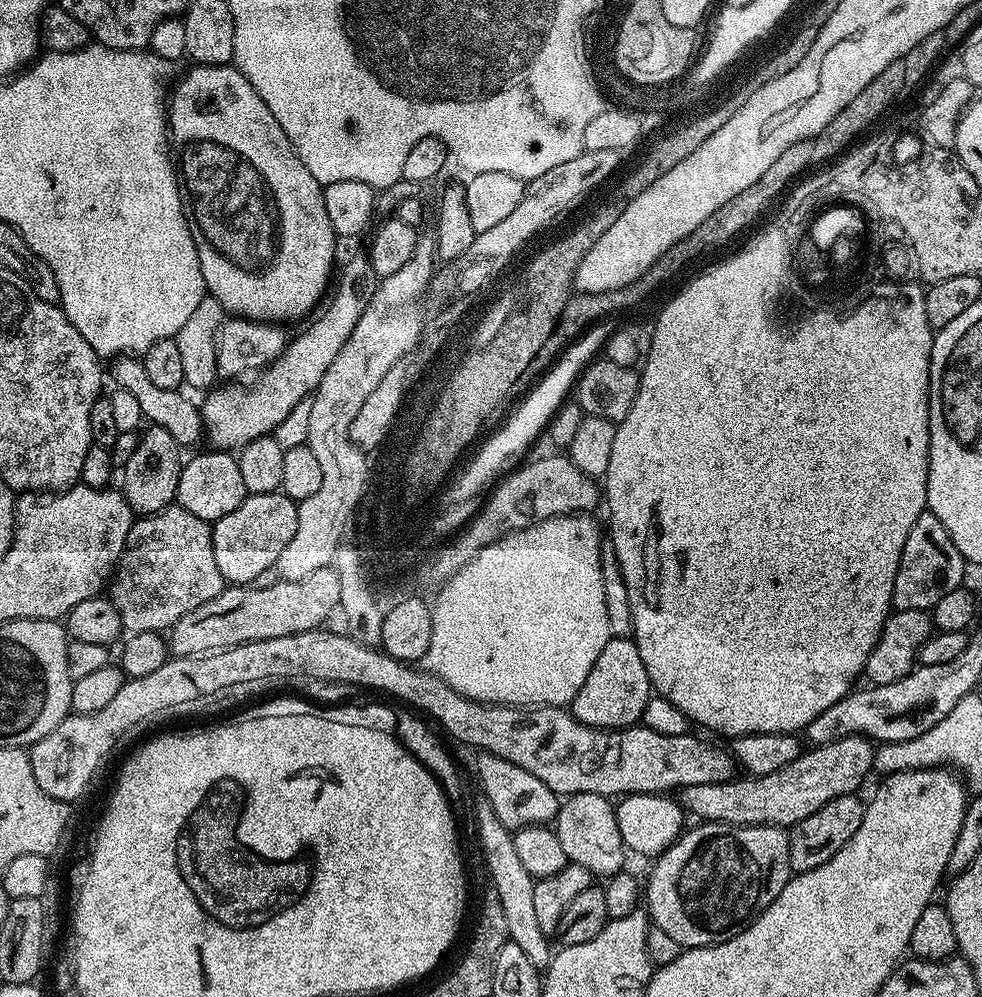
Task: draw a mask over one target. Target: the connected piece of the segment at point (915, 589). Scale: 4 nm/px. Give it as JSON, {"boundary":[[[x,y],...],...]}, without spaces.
{"boundary":[[[926,510],[918,522],[914,522],[910,535],[906,537],[906,546],[902,546],[902,558],[894,578],[893,609],[897,612],[931,610],[938,598],[943,598],[950,594],[950,590],[965,583],[964,568],[966,569],[964,556],[958,554],[958,546],[954,546],[950,534],[946,534],[946,526],[942,526],[936,515]]]}

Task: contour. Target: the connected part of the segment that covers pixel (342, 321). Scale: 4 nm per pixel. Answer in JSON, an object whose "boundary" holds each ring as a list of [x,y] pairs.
{"boundary":[[[352,256],[349,258],[348,261],[345,262],[344,265],[341,263],[338,268],[338,280],[340,276],[340,282],[337,284],[335,283],[334,291],[331,293],[330,299],[327,301],[328,309],[325,310],[324,313],[321,314],[320,317],[317,318],[316,321],[313,322],[312,325],[309,326],[308,329],[305,330],[305,332],[300,332],[297,334],[297,336],[293,335],[291,339],[289,339],[288,345],[282,350],[282,354],[280,357],[278,357],[277,360],[275,360],[274,363],[271,364],[271,366],[264,371],[261,371],[259,375],[257,375],[255,378],[257,380],[252,380],[249,382],[248,385],[245,386],[245,388],[239,388],[239,383],[236,382],[228,382],[225,384],[228,384],[225,386],[225,388],[219,388],[219,386],[213,387],[211,391],[207,393],[208,396],[204,400],[204,404],[201,403],[199,405],[200,410],[200,416],[204,420],[204,426],[202,429],[203,435],[206,437],[208,436],[208,440],[213,449],[216,450],[239,450],[244,447],[244,445],[248,444],[250,441],[252,441],[254,438],[258,438],[259,436],[267,436],[269,434],[275,433],[276,427],[280,425],[282,422],[282,418],[286,418],[286,414],[290,414],[290,410],[294,410],[294,406],[298,406],[299,404],[305,403],[306,398],[311,397],[312,393],[316,391],[317,386],[320,385],[320,379],[322,378],[322,374],[326,374],[326,370],[330,366],[330,362],[334,362],[334,358],[338,354],[338,350],[342,350],[342,346],[346,342],[346,338],[350,338],[350,334],[354,330],[354,326],[358,322],[358,318],[362,314],[362,310],[366,310],[366,306],[370,302],[370,298],[374,294],[374,290],[376,289],[377,283],[378,283],[378,277],[376,275],[376,271],[374,270],[374,266],[371,262],[367,260],[367,258],[361,258],[360,260],[356,256]]]}

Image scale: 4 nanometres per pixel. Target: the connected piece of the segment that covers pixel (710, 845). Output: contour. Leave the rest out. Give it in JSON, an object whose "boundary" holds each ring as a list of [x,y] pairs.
{"boundary":[[[709,820],[697,823],[697,825],[697,828],[689,827],[679,840],[655,857],[653,864],[656,865],[653,866],[652,873],[648,876],[648,884],[646,880],[642,888],[643,897],[646,899],[646,911],[651,923],[655,927],[666,930],[666,934],[670,934],[670,938],[674,938],[674,942],[678,942],[681,949],[705,948],[711,944],[720,944],[723,940],[729,940],[731,936],[736,936],[743,928],[753,924],[762,914],[762,910],[766,910],[770,906],[770,902],[774,902],[774,898],[778,898],[778,894],[782,894],[782,886],[786,886],[786,882],[794,875],[790,866],[788,834],[783,827],[774,824],[725,824],[722,820]]]}

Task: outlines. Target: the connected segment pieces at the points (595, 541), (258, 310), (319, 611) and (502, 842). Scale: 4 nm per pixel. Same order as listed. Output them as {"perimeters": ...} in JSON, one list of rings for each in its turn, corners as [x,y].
{"perimeters":[[[[588,514],[555,516],[511,532],[443,581],[444,589],[431,605],[432,633],[423,671],[442,678],[458,694],[484,704],[571,705],[582,690],[582,682],[586,682],[586,674],[590,674],[590,666],[598,662],[602,646],[613,639],[602,590],[602,528],[592,518]]],[[[198,64],[189,67],[189,72],[177,82],[171,85],[170,95],[166,104],[166,123],[170,133],[170,148],[174,153],[174,167],[180,181],[180,197],[184,207],[184,217],[190,226],[190,234],[194,238],[194,246],[198,250],[198,262],[202,270],[202,278],[207,295],[213,296],[224,307],[225,313],[245,320],[263,320],[265,322],[285,322],[284,320],[296,320],[304,316],[320,299],[325,299],[329,291],[328,279],[333,279],[336,260],[336,243],[338,237],[330,226],[330,218],[326,218],[326,206],[324,205],[324,190],[320,183],[302,166],[290,138],[278,126],[274,114],[270,114],[270,106],[258,98],[258,90],[246,82],[244,75],[234,66],[227,64]]],[[[332,566],[322,570],[314,570],[314,574],[306,574],[306,578],[298,578],[297,580],[277,579],[275,583],[261,583],[259,586],[225,587],[224,591],[219,592],[214,598],[210,598],[210,602],[202,602],[202,606],[190,610],[190,614],[182,614],[182,618],[178,618],[178,622],[170,629],[170,635],[167,637],[171,655],[173,657],[198,657],[255,640],[282,638],[286,634],[298,634],[299,632],[314,632],[325,623],[330,610],[339,604],[341,583],[339,582],[339,574]]],[[[480,798],[475,801],[476,825],[478,826],[478,838],[484,855],[484,867],[487,879],[494,890],[498,890],[498,898],[502,898],[502,910],[506,914],[506,926],[508,927],[509,941],[524,951],[526,958],[534,962],[538,969],[547,969],[548,961],[554,955],[551,948],[550,937],[538,926],[538,917],[534,911],[534,886],[536,880],[528,873],[526,866],[518,859],[514,847],[513,829],[502,826],[498,814],[490,806],[490,802]]]]}

